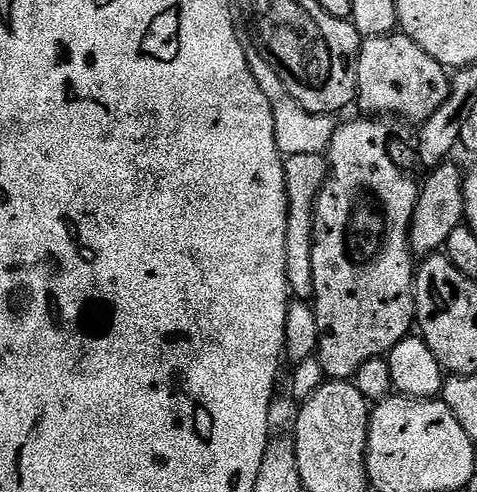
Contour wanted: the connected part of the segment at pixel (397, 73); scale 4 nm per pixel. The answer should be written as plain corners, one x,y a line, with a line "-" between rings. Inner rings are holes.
403,32
361,41
360,55
356,57
356,102
364,109
361,111
372,116
397,114
408,122
423,124
442,108
449,89
450,74
446,67
422,52

